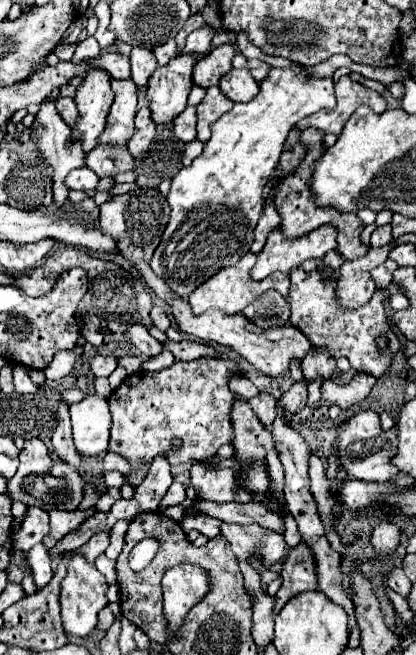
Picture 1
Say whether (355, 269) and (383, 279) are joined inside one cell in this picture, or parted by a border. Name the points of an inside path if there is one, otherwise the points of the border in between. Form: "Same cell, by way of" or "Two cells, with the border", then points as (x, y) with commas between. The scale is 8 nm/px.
Two cells, with the border (376, 289), (376, 284), (375, 281), (371, 278), (370, 271), (377, 268), (377, 266), (380, 266), (389, 257)

